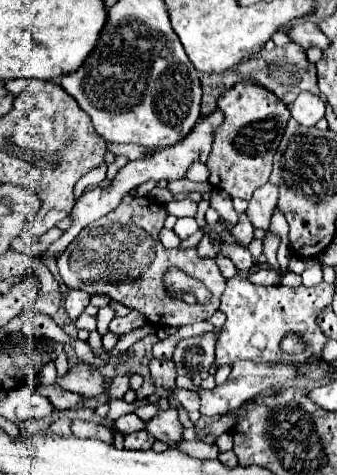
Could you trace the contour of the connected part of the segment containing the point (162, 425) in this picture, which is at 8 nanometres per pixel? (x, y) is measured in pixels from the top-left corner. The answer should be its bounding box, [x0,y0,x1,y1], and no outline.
[146,407,184,445]

